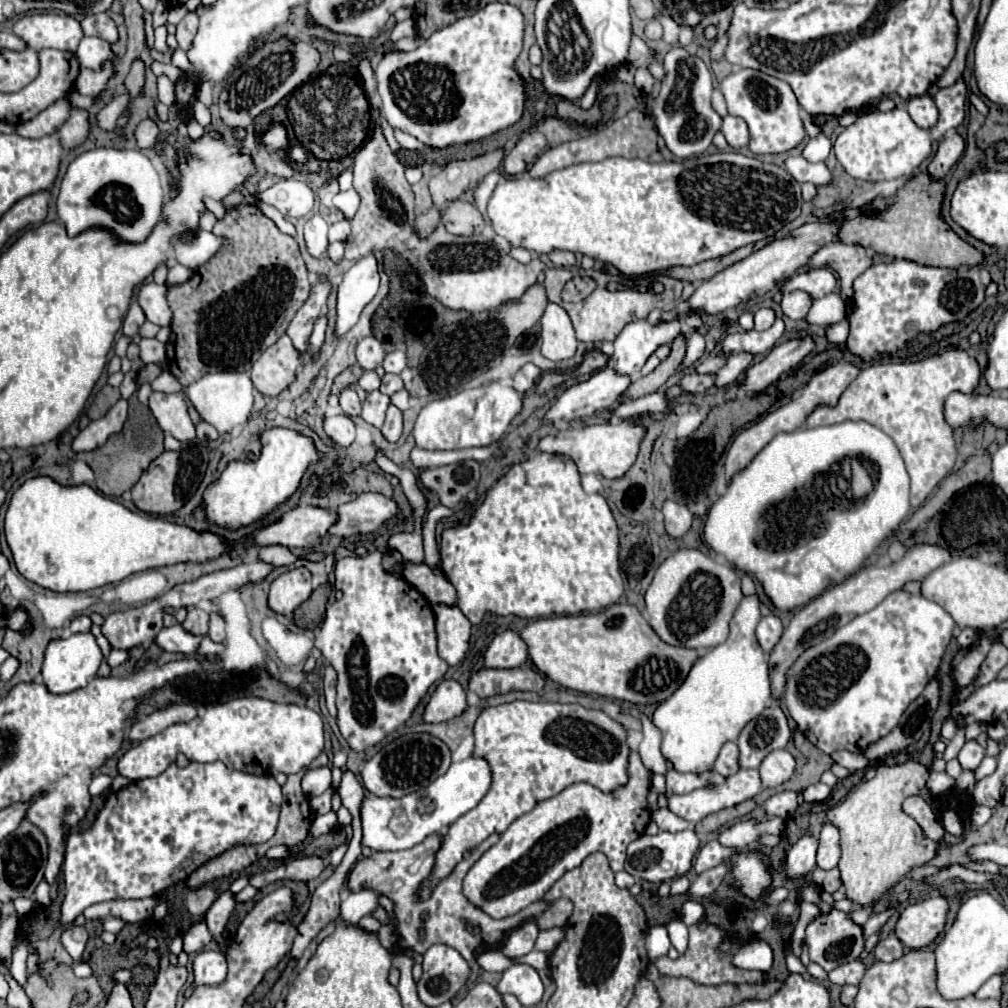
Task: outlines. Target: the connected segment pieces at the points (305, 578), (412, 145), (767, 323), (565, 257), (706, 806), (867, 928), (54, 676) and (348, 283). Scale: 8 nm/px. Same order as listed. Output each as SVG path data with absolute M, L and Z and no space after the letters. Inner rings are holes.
M295 568L281 574L271 582L269 590L269 608L281 616L291 618L295 608L301 606L311 596L311 574L307 568Z
M395 130L395 138L401 144L401 148L405 148L405 150L421 150L423 148L423 144L417 138L413 138L401 130Z
M761 308L755 312L755 330L767 330L775 322L775 310L773 308Z
M553 250L553 252L549 252L549 260L555 266L563 266L563 268L573 268L575 266L575 254L567 252L567 250Z
M739 770L735 776L729 776L721 786L699 788L683 796L671 794L669 810L679 818L697 824L713 812L755 798L759 792L761 792L759 770Z
M889 904L882 911L873 913L863 926L865 940L870 935L880 930L882 926L887 922L887 919L889 919L894 912L895 912L894 905Z
M91 632L87 634L73 634L67 640L53 640L45 650L45 662L43 662L43 684L53 694L67 694L77 688L87 686L93 678L103 660L103 654L95 642L95 636Z
M373 252L357 260L339 286L337 296L337 336L341 338L361 316L361 310L379 290L379 260Z

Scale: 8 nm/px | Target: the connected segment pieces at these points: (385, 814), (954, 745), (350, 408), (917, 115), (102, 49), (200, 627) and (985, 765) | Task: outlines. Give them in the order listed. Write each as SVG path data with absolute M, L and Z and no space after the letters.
M469 756L467 760L453 762L451 768L431 782L427 788L407 794L405 798L379 798L367 796L361 804L363 838L361 846L375 852L393 852L413 848L427 836L441 834L451 822L479 804L491 786L491 770L483 758Z
M959 727L955 736L947 742L946 749L943 753L943 759L948 762L949 760L956 758L965 742L964 727Z
M347 388L341 392L341 408L347 416L359 416L361 414L361 400L353 388Z
M923 94L923 96L915 96L909 100L907 104L907 112L911 114L913 122L917 126L921 126L923 130L929 130L937 124L939 120L939 110L933 102L933 98L929 94Z
M85 36L81 40L75 56L77 56L81 68L91 68L95 72L103 70L105 62L117 60L117 54L111 50L111 44L105 42L103 38L97 38L97 36L93 36L93 38Z
M191 608L183 626L185 630L189 630L189 634L207 634L207 622L209 622L209 614L199 610L199 608Z
M985 756L985 758L983 758L983 762L981 762L981 766L975 770L975 776L977 776L977 780L979 780L979 778L983 778L983 776L993 774L995 770L997 770L997 760L995 760L995 758Z

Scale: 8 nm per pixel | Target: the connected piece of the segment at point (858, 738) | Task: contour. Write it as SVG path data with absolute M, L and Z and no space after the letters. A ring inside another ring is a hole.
M895 590L873 610L859 614L849 624L841 626L831 638L811 646L797 658L789 670L785 692L785 704L791 718L807 740L825 754L833 754L835 750L865 752L873 742L897 726L907 706L937 674L939 662L951 640L953 626L953 618L949 618L949 612L939 604L905 590Z

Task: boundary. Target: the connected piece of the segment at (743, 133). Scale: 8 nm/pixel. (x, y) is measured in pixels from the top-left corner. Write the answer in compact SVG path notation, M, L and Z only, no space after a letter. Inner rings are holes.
M725 116L721 132L725 134L729 146L735 148L735 150L739 150L739 148L743 148L743 146L749 144L749 130L747 130L747 124L741 118Z

